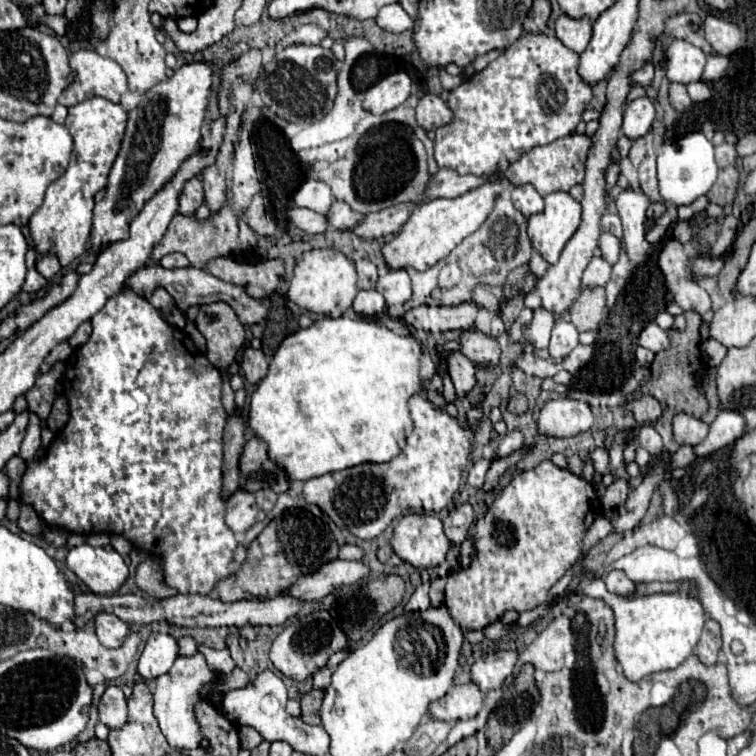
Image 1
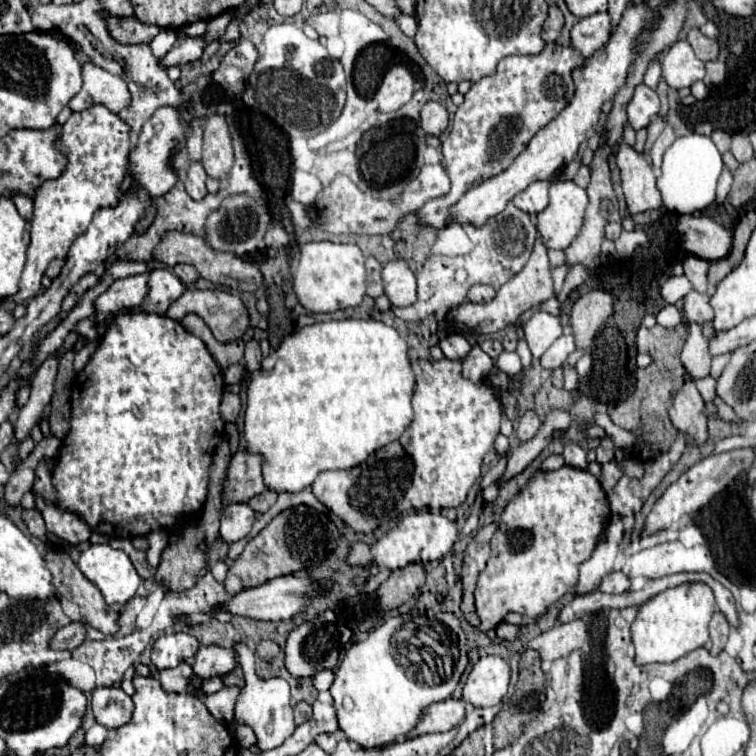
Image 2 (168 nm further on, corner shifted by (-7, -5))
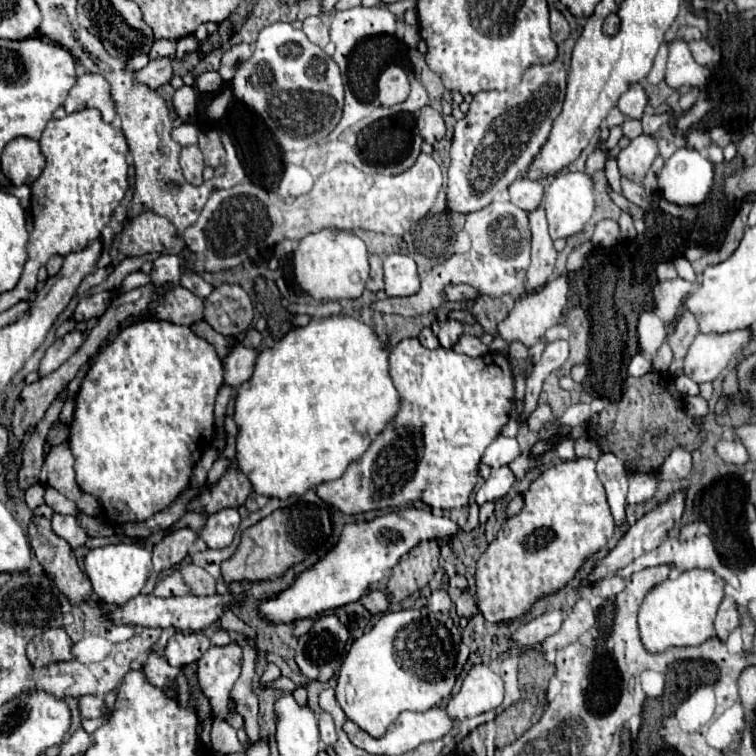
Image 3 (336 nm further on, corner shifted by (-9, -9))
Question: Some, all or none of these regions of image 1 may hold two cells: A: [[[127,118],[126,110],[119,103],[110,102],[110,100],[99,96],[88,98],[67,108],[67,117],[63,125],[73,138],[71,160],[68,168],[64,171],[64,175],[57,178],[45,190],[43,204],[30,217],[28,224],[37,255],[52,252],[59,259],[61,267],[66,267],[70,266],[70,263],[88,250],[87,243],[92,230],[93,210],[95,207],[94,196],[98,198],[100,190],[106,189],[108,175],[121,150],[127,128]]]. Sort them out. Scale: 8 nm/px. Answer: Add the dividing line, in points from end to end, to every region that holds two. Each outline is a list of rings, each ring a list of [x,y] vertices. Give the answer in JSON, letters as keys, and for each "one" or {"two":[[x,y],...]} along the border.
{"A":"one"}

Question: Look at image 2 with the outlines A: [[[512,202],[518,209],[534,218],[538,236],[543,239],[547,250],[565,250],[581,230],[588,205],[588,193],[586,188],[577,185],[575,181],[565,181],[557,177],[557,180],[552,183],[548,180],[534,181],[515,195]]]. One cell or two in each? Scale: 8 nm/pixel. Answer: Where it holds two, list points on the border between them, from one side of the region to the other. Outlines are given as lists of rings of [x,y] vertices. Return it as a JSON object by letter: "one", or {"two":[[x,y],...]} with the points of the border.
{"A":{"two":[[551,183],[548,189],[548,203],[533,217]]}}

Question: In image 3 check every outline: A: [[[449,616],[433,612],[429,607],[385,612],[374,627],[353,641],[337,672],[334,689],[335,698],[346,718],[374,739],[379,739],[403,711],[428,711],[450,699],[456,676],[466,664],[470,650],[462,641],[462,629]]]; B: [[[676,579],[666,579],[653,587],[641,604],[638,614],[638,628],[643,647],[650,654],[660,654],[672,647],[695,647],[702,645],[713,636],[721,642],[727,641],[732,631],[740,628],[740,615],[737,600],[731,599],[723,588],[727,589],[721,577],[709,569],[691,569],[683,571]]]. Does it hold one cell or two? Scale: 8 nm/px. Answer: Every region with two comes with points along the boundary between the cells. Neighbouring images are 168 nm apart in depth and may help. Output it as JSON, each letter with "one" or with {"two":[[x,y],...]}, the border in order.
{"A":"one","B":{"two":[[725,593],[717,607],[713,622],[715,635]]}}

